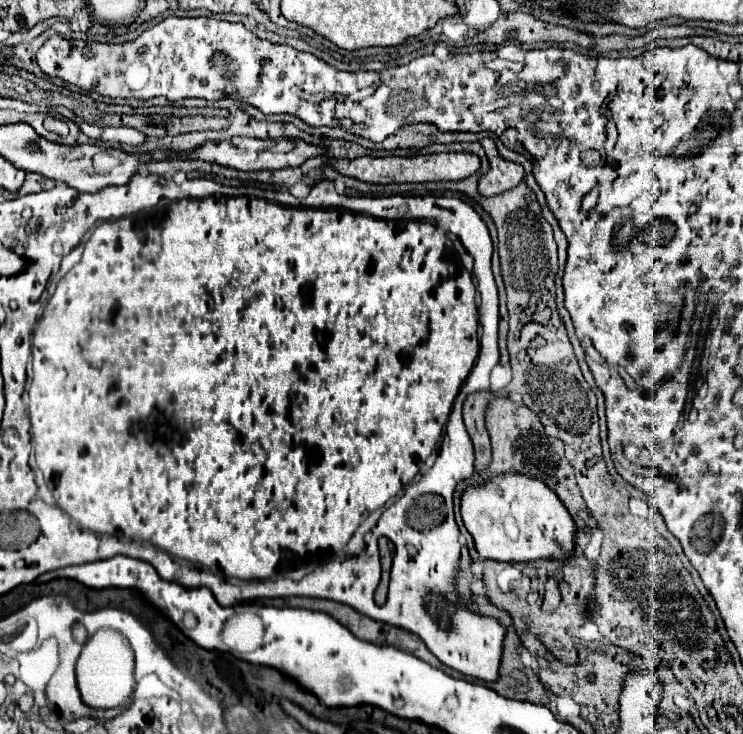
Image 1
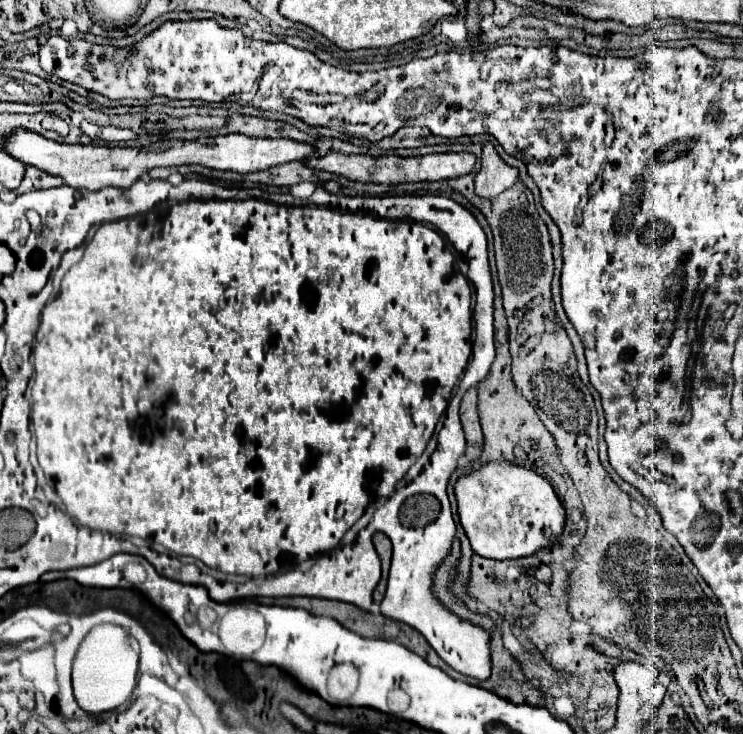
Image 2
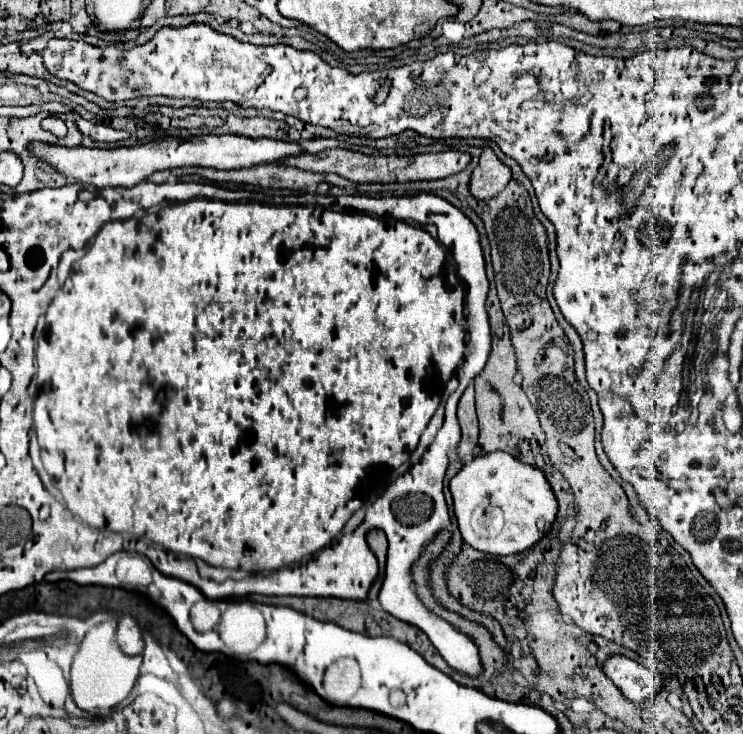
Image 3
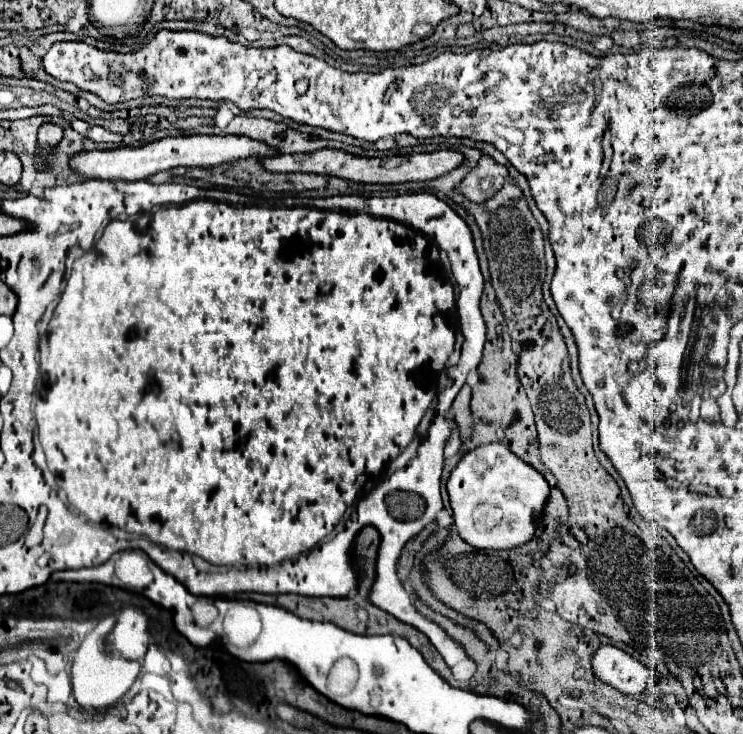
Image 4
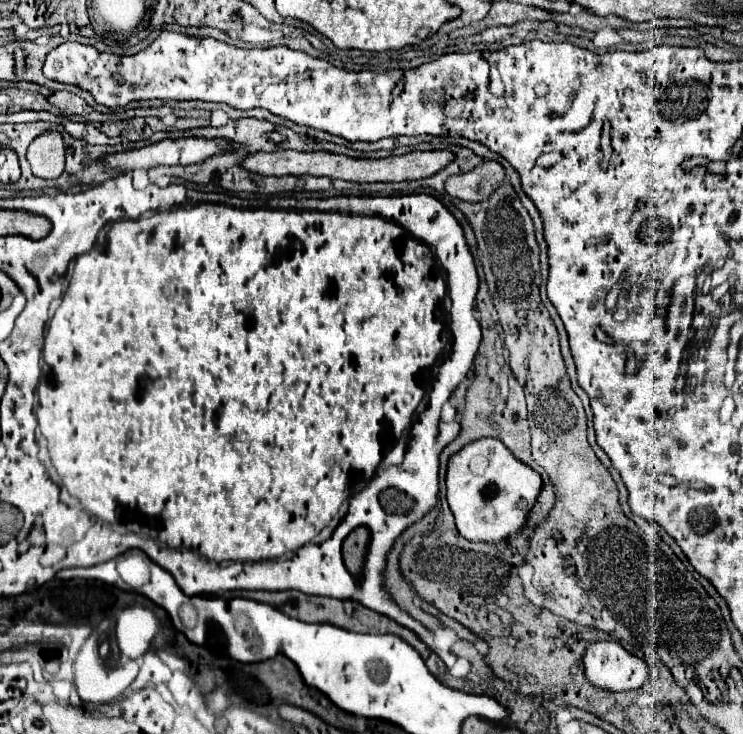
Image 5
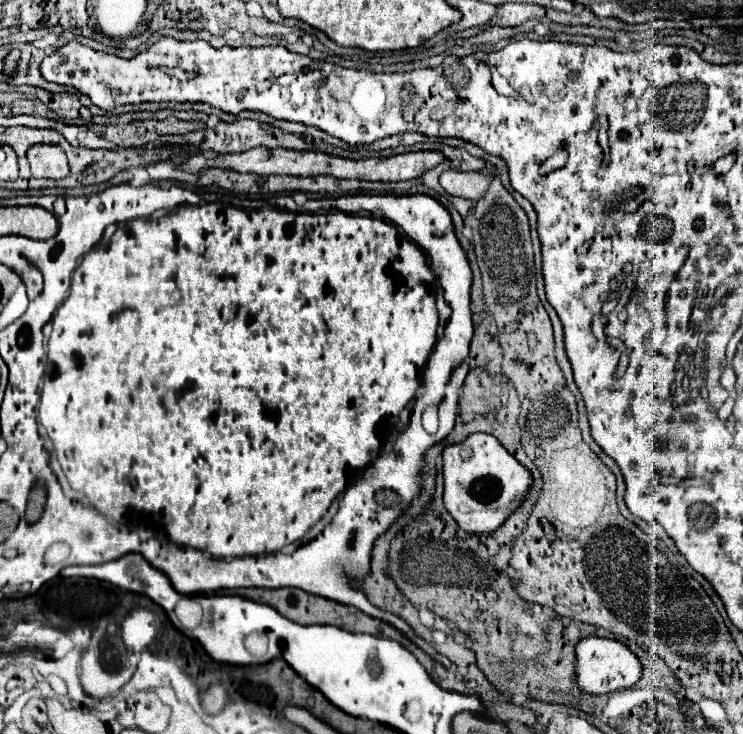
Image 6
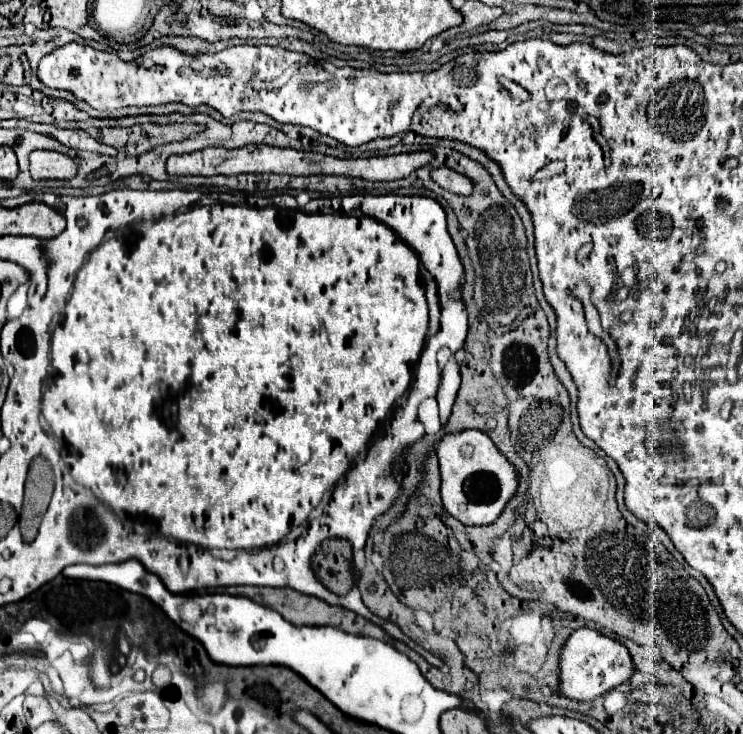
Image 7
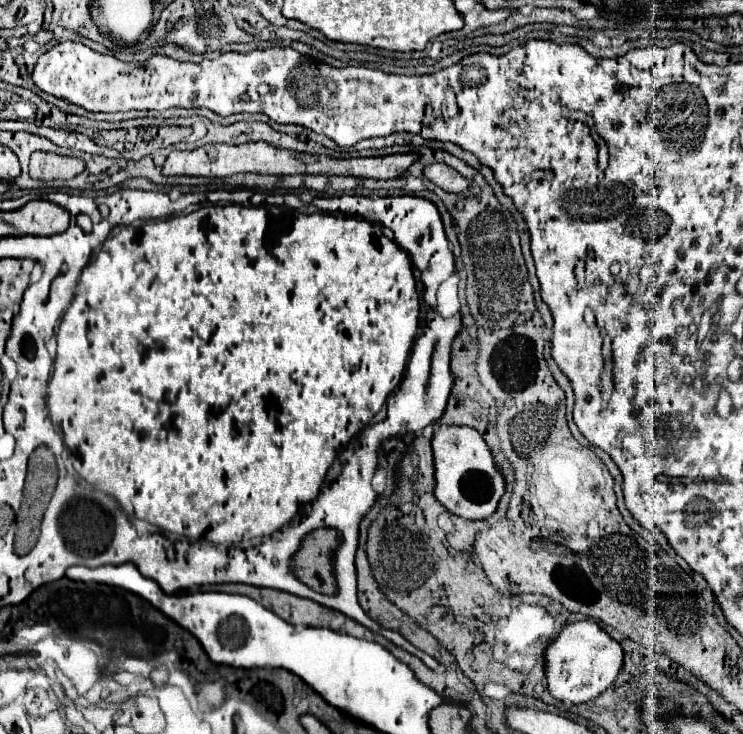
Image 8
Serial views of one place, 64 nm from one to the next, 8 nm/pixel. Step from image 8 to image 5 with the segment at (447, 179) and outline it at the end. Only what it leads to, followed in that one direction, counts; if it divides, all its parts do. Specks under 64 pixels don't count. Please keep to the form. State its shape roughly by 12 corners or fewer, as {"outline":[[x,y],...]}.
{"outline":[[488,160],[450,176],[444,188],[466,202],[486,200],[504,182],[504,168]]}

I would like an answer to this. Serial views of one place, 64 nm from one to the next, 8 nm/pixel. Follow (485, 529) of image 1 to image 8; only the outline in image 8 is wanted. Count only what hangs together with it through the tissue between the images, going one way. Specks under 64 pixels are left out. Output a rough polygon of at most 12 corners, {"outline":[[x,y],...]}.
{"outline":[[468,426],[432,436],[434,498],[488,518],[504,478]]}

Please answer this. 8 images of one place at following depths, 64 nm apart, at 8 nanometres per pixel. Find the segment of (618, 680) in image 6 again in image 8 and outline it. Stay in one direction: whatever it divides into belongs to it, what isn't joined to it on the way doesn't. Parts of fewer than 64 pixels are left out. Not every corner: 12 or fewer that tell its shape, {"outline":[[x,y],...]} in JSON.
{"outline":[[594,620],[568,624],[544,650],[548,690],[588,702],[622,668]]}

